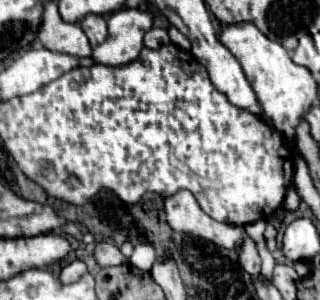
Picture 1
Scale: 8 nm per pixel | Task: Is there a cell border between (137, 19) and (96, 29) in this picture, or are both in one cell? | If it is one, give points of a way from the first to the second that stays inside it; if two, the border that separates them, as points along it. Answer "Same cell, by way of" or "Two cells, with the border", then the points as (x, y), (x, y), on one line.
Two cells, with the border (93, 48), (96, 47), (96, 45), (100, 45), (100, 43), (103, 43), (106, 40), (106, 37), (108, 36), (106, 17)

